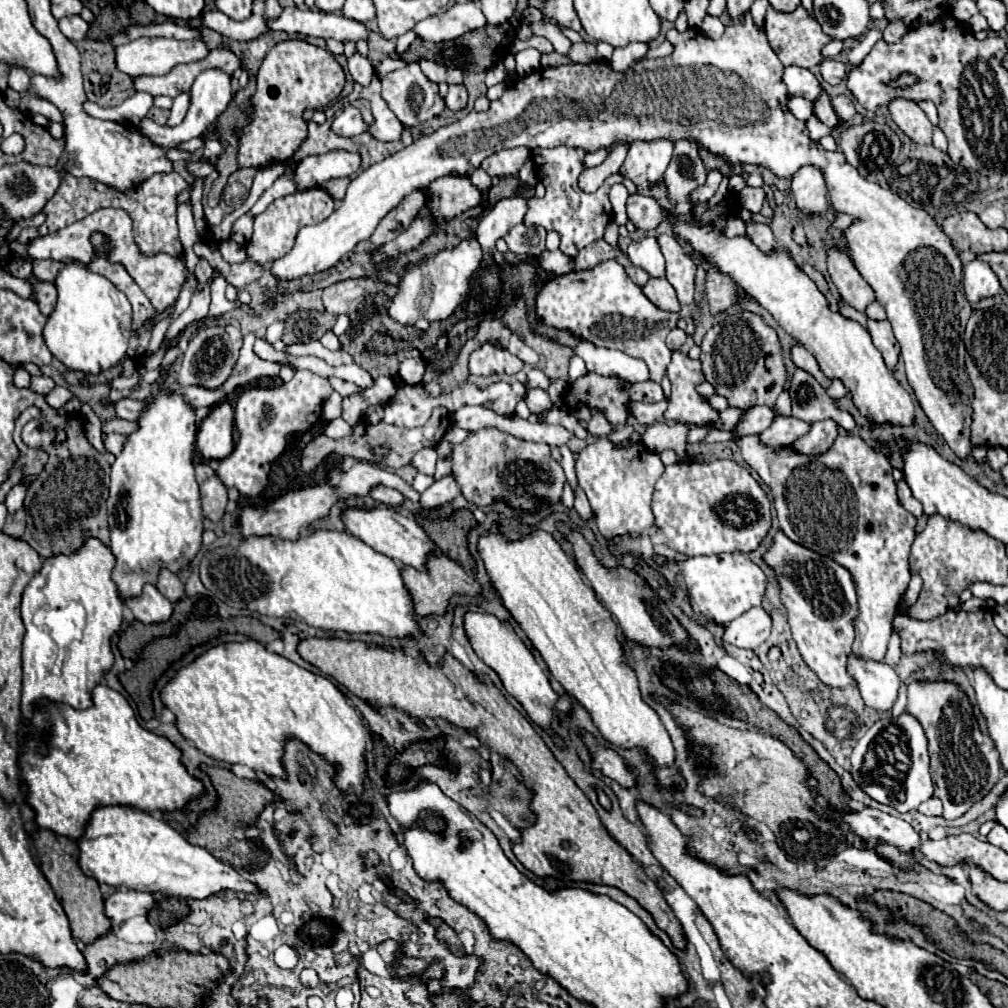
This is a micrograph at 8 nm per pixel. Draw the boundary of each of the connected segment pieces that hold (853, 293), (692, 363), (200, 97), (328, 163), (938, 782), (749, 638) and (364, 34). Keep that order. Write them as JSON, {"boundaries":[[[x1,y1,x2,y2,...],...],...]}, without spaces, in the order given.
{"boundaries":[[[828,250,828,274,840,296,848,302,848,306,856,308,858,312,864,312,866,306,874,302,874,292,870,284,860,276,860,272,854,268,850,256,844,250]],[[674,352,668,366,668,378,672,382,672,396,664,412,666,420,692,422,698,426,718,422,718,412,710,408,710,404,704,402,702,396,694,390,696,384,704,382,700,360,692,360,682,352]],[[204,70,204,72,196,78,196,82,194,82,194,86,192,86,192,90,190,90,190,108,188,108,188,114,186,114,186,118,184,118,184,122,182,122,180,126,176,126,176,128,158,126,158,124,154,124,152,120,144,118,136,128,138,128,140,134,148,136,150,140,154,140,156,144,160,144,162,148,174,150,174,148,178,148,182,142,192,140,192,138,196,138,196,136,202,136,210,126,214,126,216,118,228,108,230,100,232,100,230,76,228,76,226,72,222,72,222,70]],[[334,150,320,156,304,158,296,164,294,170,294,184,298,190,316,188,330,178,350,176,358,170,360,156,346,150]],[[954,682,908,684,908,712,918,718,928,738,934,798,940,798,944,804,942,816,946,820,956,820,982,800,1002,778,998,750,990,736,980,732,966,694]],[[762,606,750,608,746,614,738,616,724,628,722,642,746,650,756,650,770,636,770,628,770,614]],[[284,8,278,20,268,20,272,30,288,32,292,36,322,36,340,42,368,40,368,28,362,22,344,18,342,14,322,10,298,10]]]}

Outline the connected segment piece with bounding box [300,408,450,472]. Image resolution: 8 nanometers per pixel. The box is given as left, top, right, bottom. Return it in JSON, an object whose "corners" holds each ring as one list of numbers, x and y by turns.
{"corners":[[444,408,434,410,432,418,420,426,420,428,396,428,396,426,388,426,388,424,378,424,378,426,370,426,366,422,360,422,354,426,354,434,350,438,340,438,340,440,330,440,328,436,318,436,314,438,302,452,302,470,304,472,314,472,328,456,352,456,358,462,368,462,368,464,378,464,378,466,386,466,386,468,402,468,408,466,412,456,422,450,422,448,434,448,440,438,446,434,450,426,448,420,448,412]]}

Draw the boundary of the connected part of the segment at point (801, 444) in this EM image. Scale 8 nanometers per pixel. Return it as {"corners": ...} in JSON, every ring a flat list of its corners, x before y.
{"corners":[[822,420,812,422,810,430,806,432,806,438,798,438,798,442,792,442,790,448,798,450,798,454,810,454,818,456,824,454,838,436,838,424,834,420]]}

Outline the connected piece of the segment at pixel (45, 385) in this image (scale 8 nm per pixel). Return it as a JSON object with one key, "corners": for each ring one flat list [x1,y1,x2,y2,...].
{"corners":[[32,376,32,386,30,390,38,392,38,394,50,394,50,390,54,390,54,380,48,376]]}

